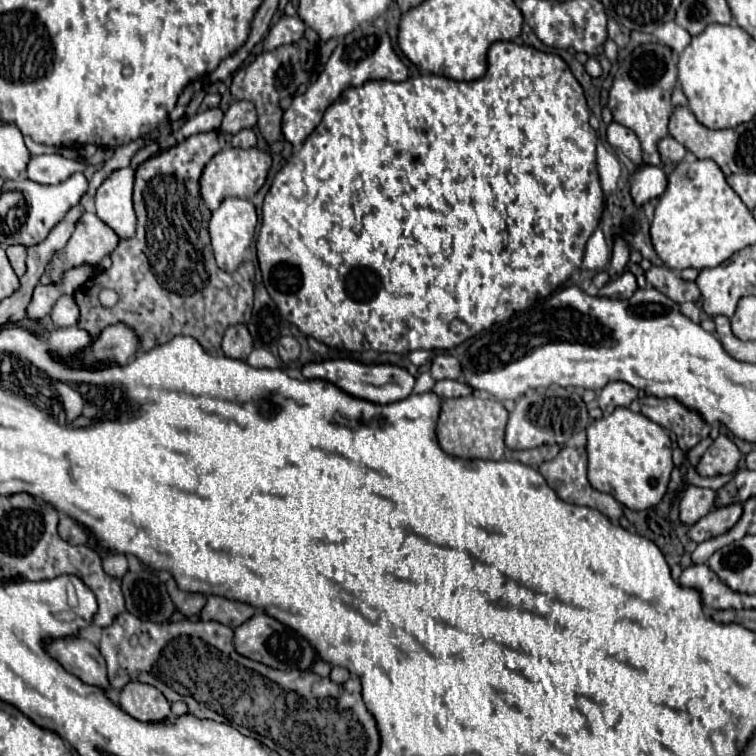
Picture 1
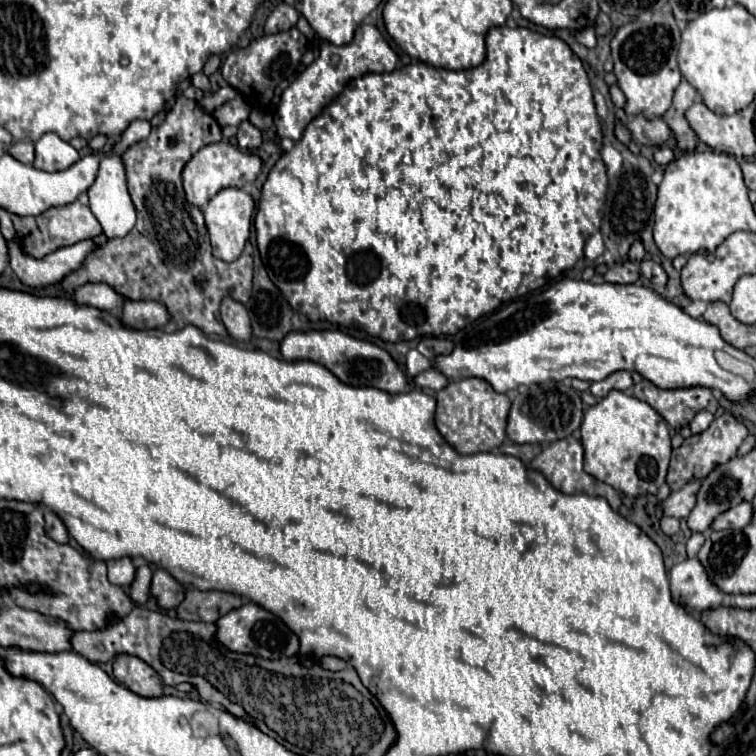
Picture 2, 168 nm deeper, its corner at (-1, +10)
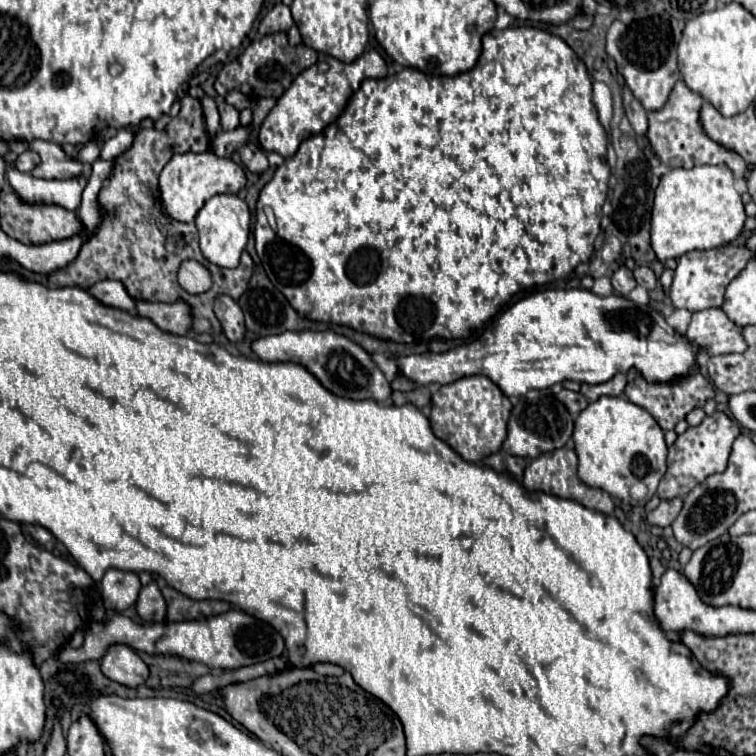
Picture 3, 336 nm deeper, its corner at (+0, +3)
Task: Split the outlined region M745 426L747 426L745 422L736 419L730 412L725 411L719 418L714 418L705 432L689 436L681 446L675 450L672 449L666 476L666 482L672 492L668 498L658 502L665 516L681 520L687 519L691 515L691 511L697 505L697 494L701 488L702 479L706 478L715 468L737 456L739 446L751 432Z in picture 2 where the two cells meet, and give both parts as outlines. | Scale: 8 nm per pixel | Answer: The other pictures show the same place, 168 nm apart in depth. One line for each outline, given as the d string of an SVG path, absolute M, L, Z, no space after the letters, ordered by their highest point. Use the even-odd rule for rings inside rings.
M725 411L719 418L714 418L709 428L702 432L686 438L675 450L672 449L670 465L666 476L666 482L672 491L680 490L687 482L703 479L715 468L729 462L737 456L737 450L742 442L750 434L751 430L745 428L747 424L736 419L730 412Z
M702 479L684 484L680 490L672 491L668 498L658 502L665 516L687 519L697 505L697 494L701 488Z

